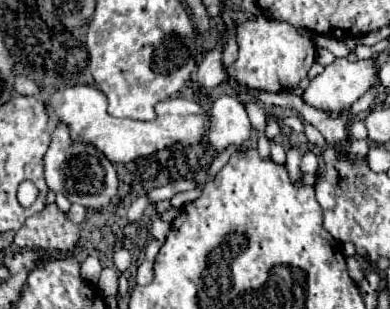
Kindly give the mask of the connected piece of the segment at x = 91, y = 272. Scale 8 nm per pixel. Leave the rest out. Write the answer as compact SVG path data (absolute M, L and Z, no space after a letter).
M87 257L80 266L80 275L82 279L85 279L87 283L93 283L93 285L97 285L97 281L99 281L99 273L101 273L101 263L99 263L99 257Z

